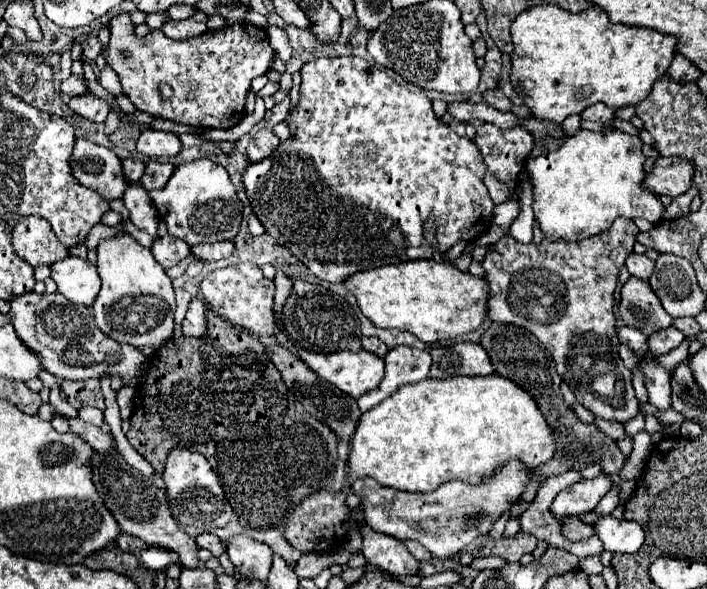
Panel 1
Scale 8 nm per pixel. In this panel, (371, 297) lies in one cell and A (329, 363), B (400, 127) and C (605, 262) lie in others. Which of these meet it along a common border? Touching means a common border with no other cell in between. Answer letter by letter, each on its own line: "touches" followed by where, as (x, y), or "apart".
A: apart
B: touches (386, 265)
C: touches (488, 295)

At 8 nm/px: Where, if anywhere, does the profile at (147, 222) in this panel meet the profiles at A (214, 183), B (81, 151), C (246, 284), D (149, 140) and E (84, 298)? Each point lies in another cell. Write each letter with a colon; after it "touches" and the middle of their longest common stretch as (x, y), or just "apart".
A: touches (153, 205)
B: touches (125, 190)
C: apart
D: apart
E: apart

